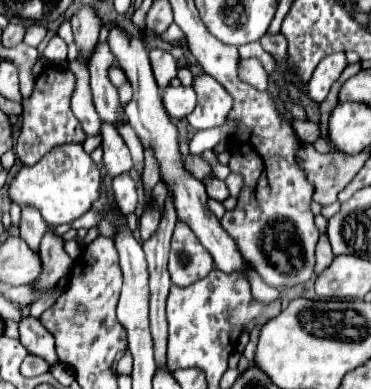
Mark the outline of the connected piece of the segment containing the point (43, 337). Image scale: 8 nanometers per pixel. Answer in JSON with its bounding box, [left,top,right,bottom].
[19,317,57,363]

